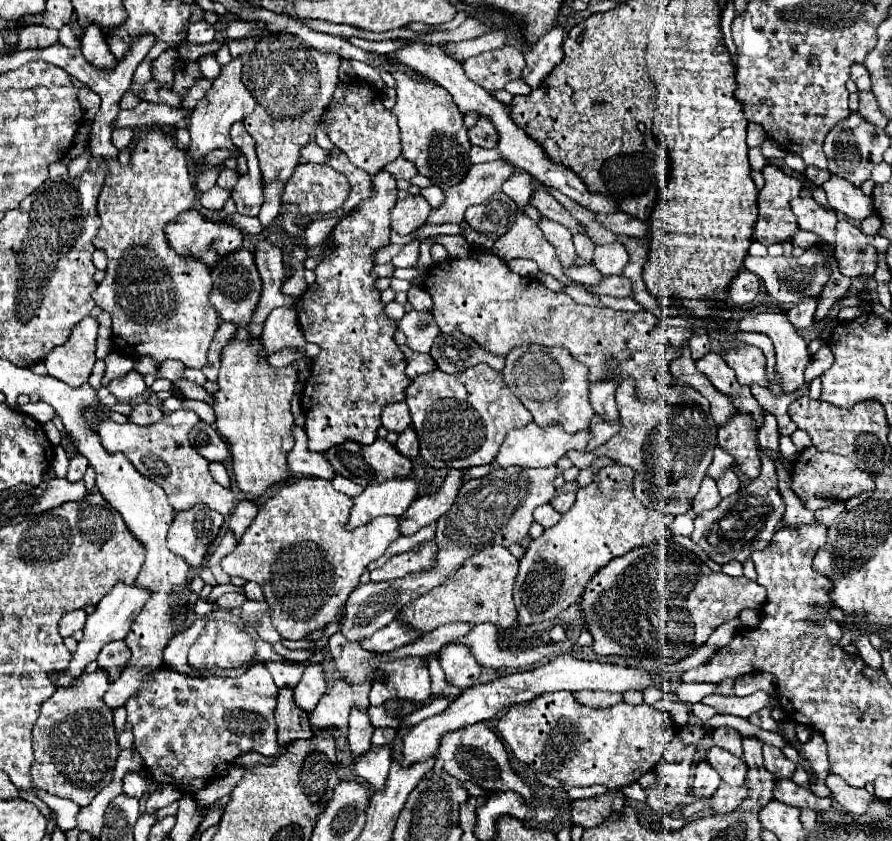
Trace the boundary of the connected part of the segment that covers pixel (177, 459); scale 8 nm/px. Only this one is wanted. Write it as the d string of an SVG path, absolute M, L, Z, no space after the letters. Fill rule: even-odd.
M173 411L165 415L159 423L141 427L135 423L113 423L113 421L101 421L97 425L97 431L101 433L103 447L113 453L121 451L127 453L127 459L135 465L135 469L145 475L147 479L155 481L169 497L169 503L173 509L189 509L195 503L205 503L211 509L219 511L221 515L231 515L235 501L233 493L227 487L221 487L213 475L209 473L209 461L203 459L189 443L189 431L199 423L199 417L193 411Z

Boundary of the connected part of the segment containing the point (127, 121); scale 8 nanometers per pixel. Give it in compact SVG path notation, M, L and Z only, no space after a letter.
M141 101L135 109L131 111L121 111L117 115L117 121L113 127L131 127L131 129L141 129L147 125L171 125L175 127L179 121L189 117L189 109L183 107L169 107L163 103L151 103L151 101Z

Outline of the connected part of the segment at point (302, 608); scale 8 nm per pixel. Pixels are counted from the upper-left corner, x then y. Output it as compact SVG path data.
M289 477L287 481L275 485L275 493L263 501L257 517L243 533L235 551L223 557L221 567L227 575L239 575L245 581L255 581L261 585L267 605L271 609L273 625L283 639L293 639L293 641L305 639L307 633L339 621L339 615L343 613L343 605L349 593L359 585L359 577L363 569L371 561L379 559L385 553L385 549L395 539L399 539L401 517L375 517L375 521L369 521L367 525L349 531L347 521L349 521L351 505L353 499L347 497L345 493L335 491L329 479Z

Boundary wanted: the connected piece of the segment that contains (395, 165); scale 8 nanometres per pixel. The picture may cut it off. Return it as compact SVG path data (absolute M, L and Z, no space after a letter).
M397 157L395 161L391 161L391 165L385 165L385 169L395 177L395 179L411 179L417 175L415 165L411 165L411 161L407 161L405 157Z

